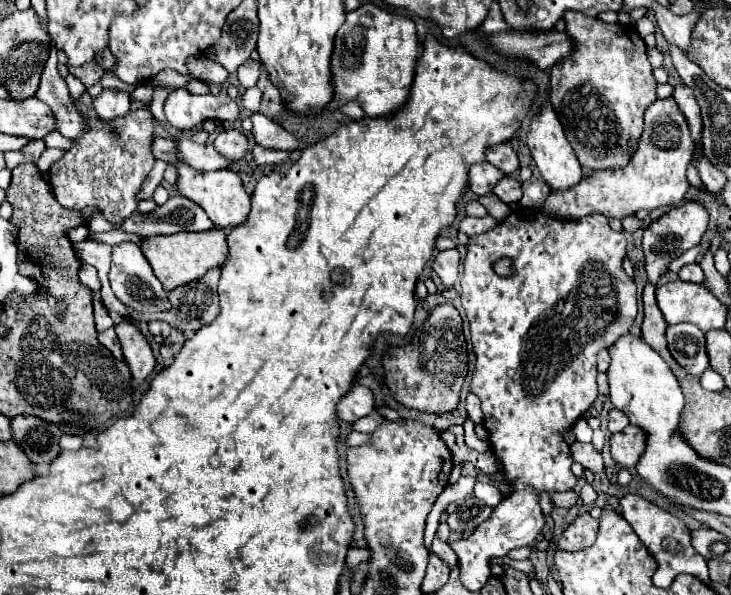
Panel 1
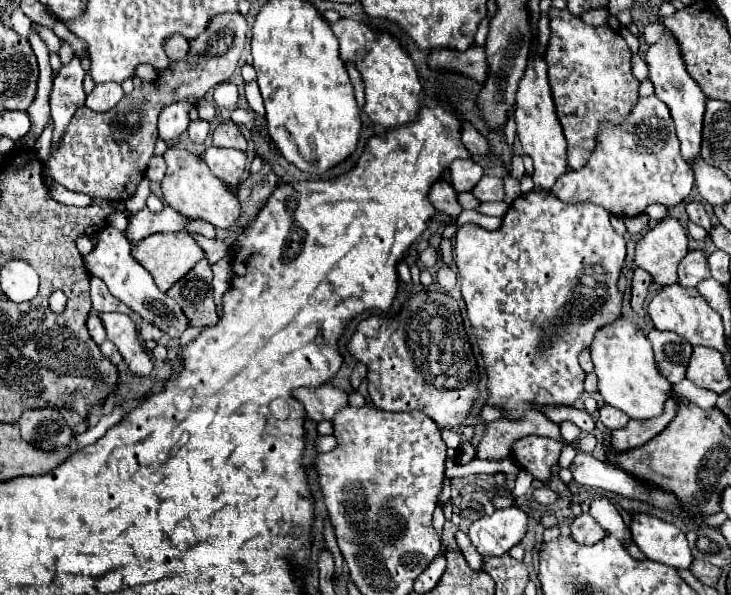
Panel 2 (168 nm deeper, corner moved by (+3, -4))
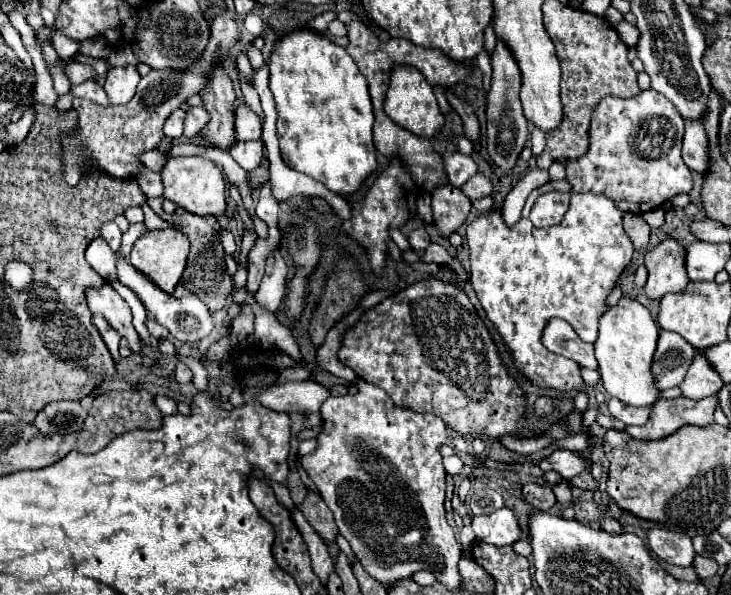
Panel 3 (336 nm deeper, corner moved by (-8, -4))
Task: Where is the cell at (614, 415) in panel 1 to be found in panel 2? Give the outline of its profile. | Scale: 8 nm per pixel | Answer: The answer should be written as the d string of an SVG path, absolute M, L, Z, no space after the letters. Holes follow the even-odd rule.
M601 405L601 407L599 407L599 421L601 421L607 429L613 431L613 429L625 427L627 421L629 421L629 417L627 417L623 411L619 411L619 409L611 407L611 405Z

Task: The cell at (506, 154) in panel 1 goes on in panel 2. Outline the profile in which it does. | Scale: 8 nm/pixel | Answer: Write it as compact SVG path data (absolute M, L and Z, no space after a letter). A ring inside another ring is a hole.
M461 121L461 141L463 141L465 149L471 155L477 155L477 157L489 155L489 143L487 143L487 139L471 123L467 123L467 121Z

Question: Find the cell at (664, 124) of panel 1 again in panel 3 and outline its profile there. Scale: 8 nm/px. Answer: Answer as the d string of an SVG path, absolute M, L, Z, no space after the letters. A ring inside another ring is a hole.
M654 89L640 91L636 97L618 99L606 97L600 101L590 123L590 149L584 157L566 163L566 179L572 185L572 193L596 193L612 199L620 211L644 215L662 203L670 201L678 193L690 193L692 171L682 161L682 137L684 121L676 107Z

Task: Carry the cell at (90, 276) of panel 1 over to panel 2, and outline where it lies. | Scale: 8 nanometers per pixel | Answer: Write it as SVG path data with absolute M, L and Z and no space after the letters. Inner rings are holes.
M241 13L211 17L209 27L191 41L185 59L171 59L167 69L157 71L155 81L143 83L139 89L135 87L117 107L109 109L109 113L97 113L89 107L77 109L59 147L51 149L47 157L49 177L65 189L89 197L105 197L111 201L125 201L131 197L143 181L143 173L153 155L157 115L161 109L175 101L199 103L211 87L227 81L235 73L245 45L247 21Z

